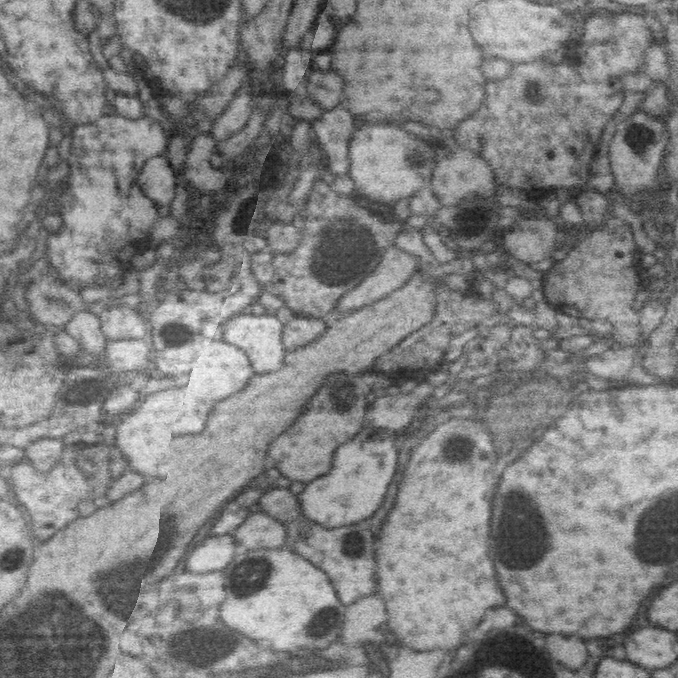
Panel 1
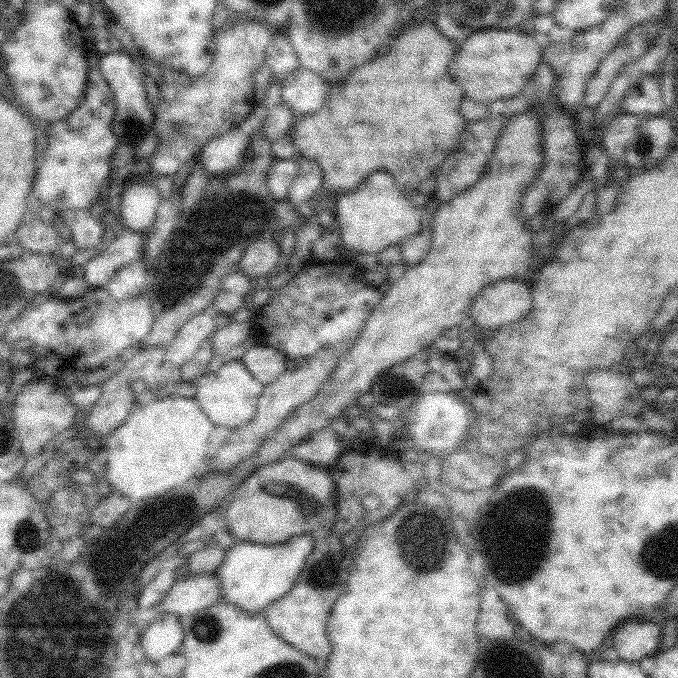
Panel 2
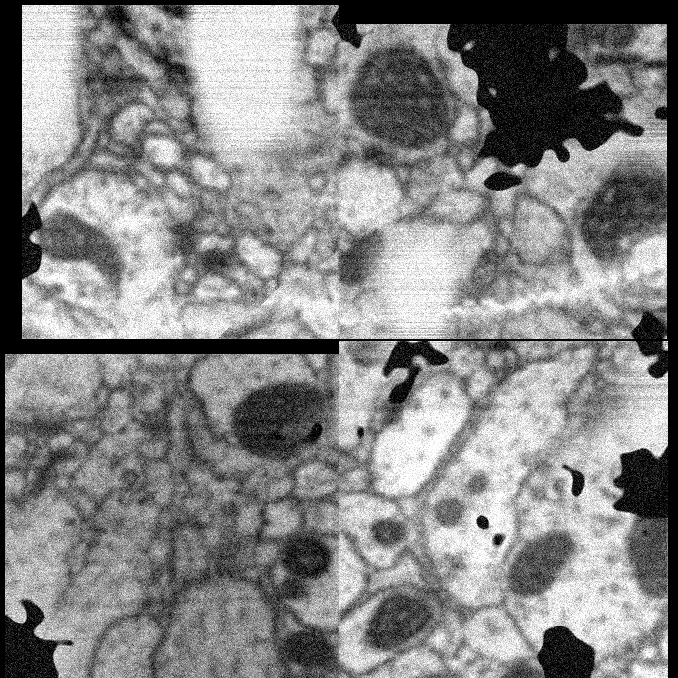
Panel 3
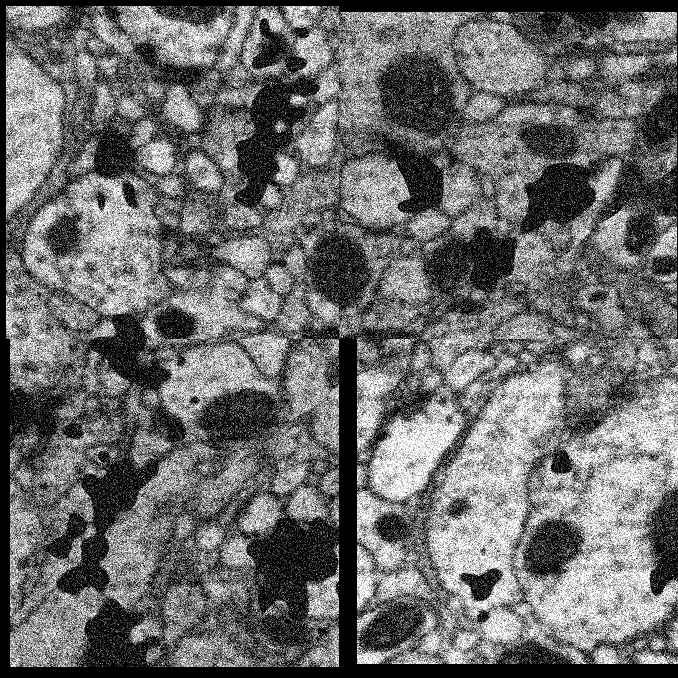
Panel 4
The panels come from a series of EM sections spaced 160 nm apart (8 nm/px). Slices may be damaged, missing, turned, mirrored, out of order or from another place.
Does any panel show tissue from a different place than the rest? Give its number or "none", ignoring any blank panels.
none

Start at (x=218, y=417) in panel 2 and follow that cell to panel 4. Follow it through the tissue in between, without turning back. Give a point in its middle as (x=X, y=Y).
(x=268, y=339)

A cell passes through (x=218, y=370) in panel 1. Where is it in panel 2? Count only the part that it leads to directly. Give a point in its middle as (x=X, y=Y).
(x=162, y=445)

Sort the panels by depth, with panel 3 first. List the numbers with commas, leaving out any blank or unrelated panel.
3, 4, 1, 2

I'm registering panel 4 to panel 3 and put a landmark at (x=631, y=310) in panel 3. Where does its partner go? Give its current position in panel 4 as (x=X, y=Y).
(x=629, y=304)

